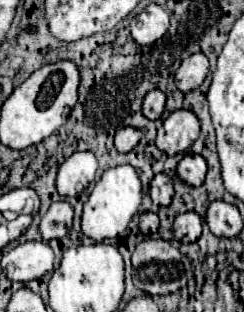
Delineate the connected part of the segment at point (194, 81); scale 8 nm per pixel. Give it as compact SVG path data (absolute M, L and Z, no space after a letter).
M196 52L180 64L176 72L176 86L182 92L196 90L204 82L206 74L208 74L208 58L202 52Z

